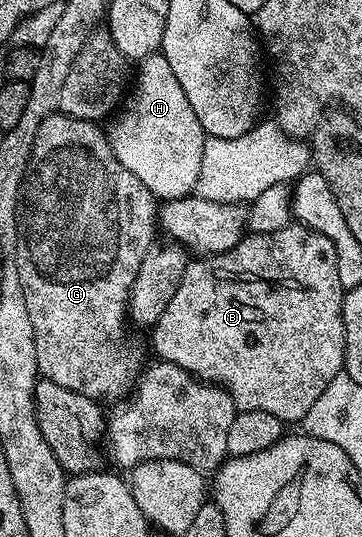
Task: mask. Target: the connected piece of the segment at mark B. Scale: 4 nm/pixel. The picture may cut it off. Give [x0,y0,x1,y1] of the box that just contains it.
[150,222,346,422]

